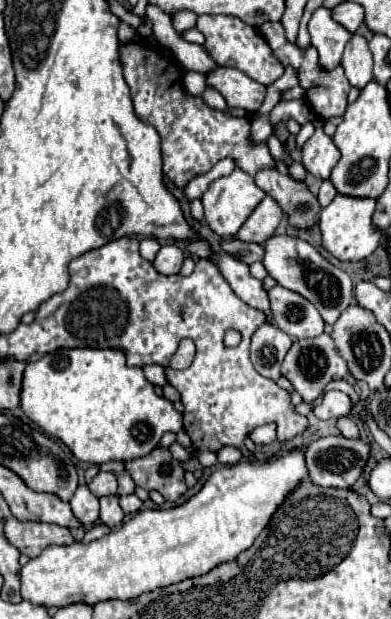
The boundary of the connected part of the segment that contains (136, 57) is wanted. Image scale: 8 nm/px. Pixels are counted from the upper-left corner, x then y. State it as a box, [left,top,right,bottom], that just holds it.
[120,40,274,188]

